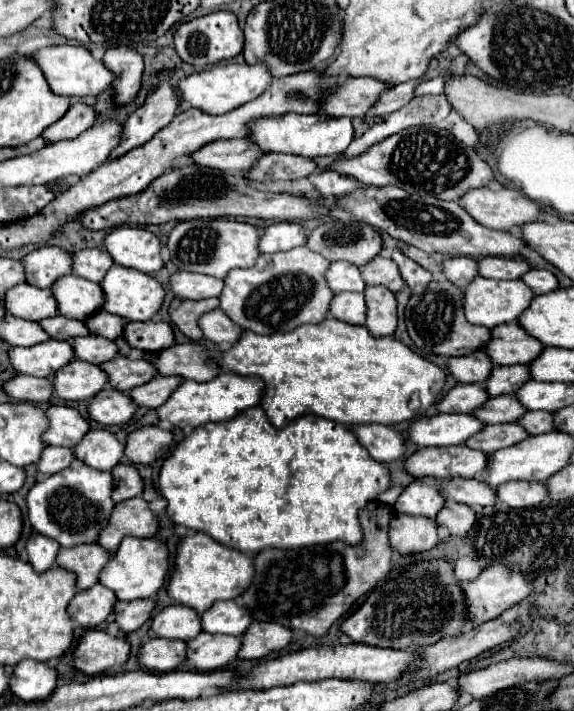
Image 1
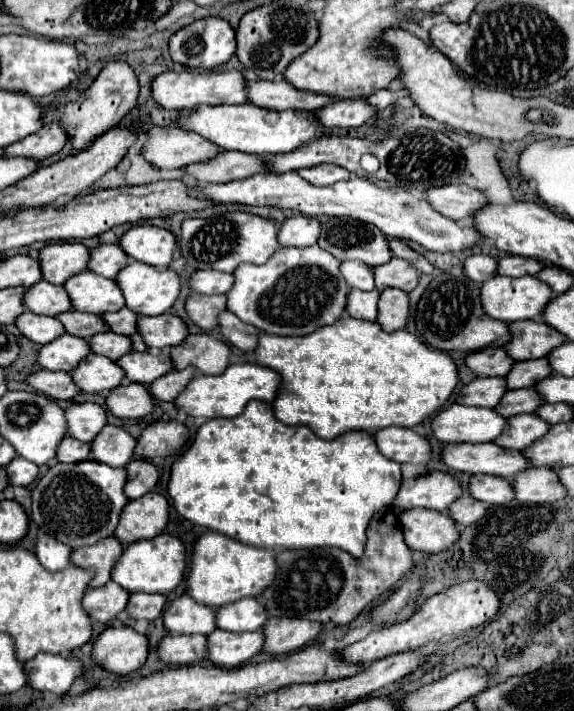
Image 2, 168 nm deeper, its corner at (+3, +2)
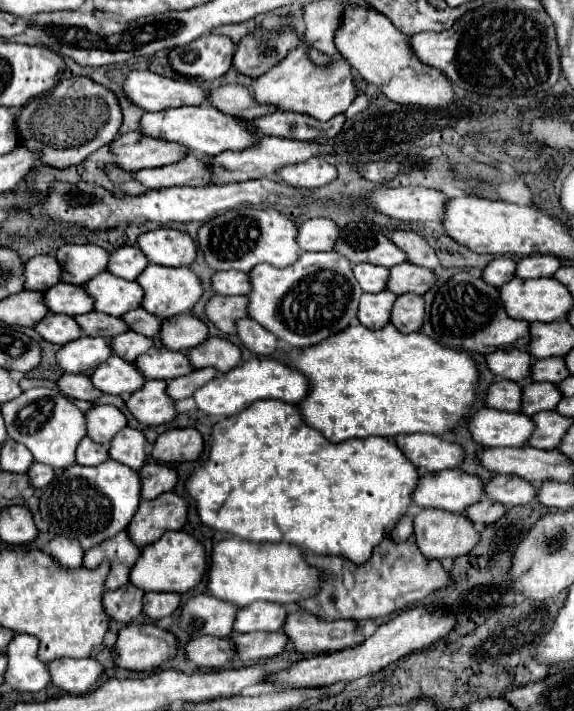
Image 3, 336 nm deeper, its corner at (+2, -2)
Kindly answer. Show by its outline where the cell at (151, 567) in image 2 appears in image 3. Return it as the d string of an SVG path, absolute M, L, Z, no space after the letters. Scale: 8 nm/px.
M166 532L158 542L142 548L140 558L136 560L130 572L130 584L144 592L178 592L184 594L192 590L206 572L206 552L204 546L190 534Z

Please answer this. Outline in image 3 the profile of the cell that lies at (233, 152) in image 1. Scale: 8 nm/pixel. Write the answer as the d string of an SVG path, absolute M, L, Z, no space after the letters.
M128 132L110 144L110 152L118 156L116 164L122 170L144 170L144 168L160 168L166 164L180 162L188 156L188 148L176 142L166 142L160 138L146 136L144 132Z

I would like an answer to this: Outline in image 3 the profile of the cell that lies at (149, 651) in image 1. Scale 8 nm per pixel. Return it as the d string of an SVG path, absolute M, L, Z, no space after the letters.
M198 636L198 638L192 638L186 644L184 654L196 666L202 666L202 668L220 668L226 662L230 662L230 658L234 656L234 650L232 650L232 644L228 642L228 638Z

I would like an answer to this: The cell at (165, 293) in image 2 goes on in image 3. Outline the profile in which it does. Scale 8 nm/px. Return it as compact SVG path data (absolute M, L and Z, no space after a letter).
M148 264L144 272L136 278L136 282L142 286L144 296L142 296L142 308L154 314L158 320L190 312L192 306L198 302L202 296L202 284L198 276L190 268L166 268L158 264Z

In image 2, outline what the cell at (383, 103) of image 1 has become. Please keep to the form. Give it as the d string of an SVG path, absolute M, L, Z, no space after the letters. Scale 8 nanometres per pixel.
M363 98L351 100L351 102L329 102L321 110L313 112L319 122L327 130L337 128L351 128L351 126L361 126L369 116L375 114L375 108L371 108Z

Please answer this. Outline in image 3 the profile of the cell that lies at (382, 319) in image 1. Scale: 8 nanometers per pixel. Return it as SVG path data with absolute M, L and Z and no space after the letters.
M400 294L392 306L390 322L402 332L418 332L424 318L424 300L418 294Z

